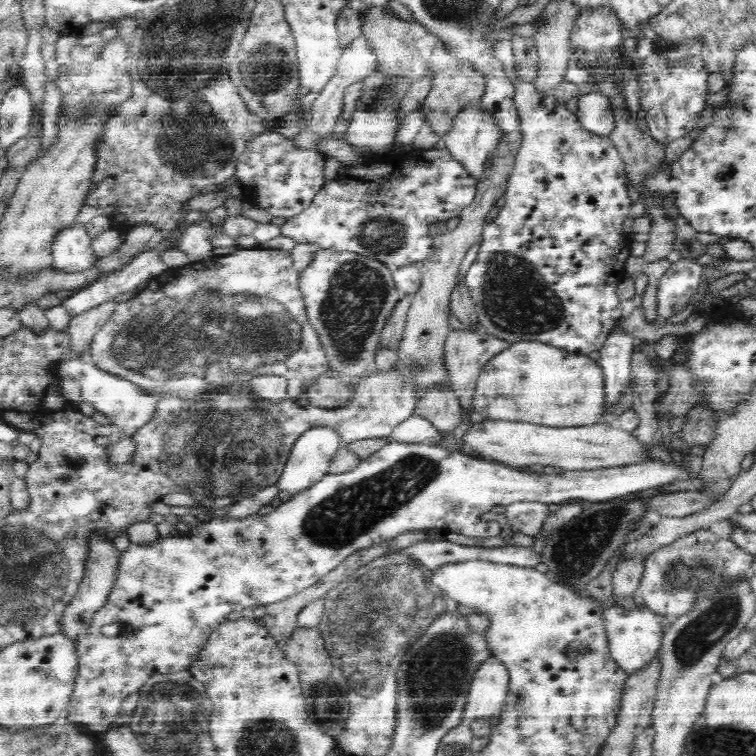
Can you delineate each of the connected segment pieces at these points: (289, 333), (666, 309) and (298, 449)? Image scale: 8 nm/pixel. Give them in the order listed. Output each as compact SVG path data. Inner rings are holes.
M259 246L242 247L242 249L238 249L232 254L216 255L197 262L189 261L179 267L169 267L162 274L156 275L147 281L142 290L134 296L116 300L113 313L93 336L86 358L100 372L131 382L137 388L151 393L158 393L162 396L192 397L195 394L200 394L200 390L204 390L204 386L220 386L220 384L228 382L228 378L240 378L240 374L275 374L286 378L286 380L298 379L309 384L316 377L330 374L331 371L328 355L324 351L324 343L320 339L318 331L314 329L314 325L308 321L306 301L299 289L298 273L298 269L294 266L294 257L291 251Z
M680 256L678 260L670 262L666 272L659 279L657 314L661 318L669 318L681 311L687 303L690 303L691 296L696 292L696 288L698 288L698 284L702 280L702 274L706 273L702 270L702 266L696 258Z
M314 426L304 430L292 446L289 458L285 463L284 471L279 479L280 489L291 494L304 490L320 481L322 476L329 473L329 464L341 448L345 447L341 433L330 426Z

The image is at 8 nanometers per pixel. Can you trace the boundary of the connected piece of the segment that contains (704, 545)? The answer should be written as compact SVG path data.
M706 528L676 541L650 553L639 578L638 598L652 612L680 616L689 609L694 596L711 593L724 579L751 574L754 556L744 553L732 538L721 538Z

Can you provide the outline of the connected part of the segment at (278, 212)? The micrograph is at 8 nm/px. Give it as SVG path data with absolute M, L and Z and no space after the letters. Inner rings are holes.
M254 130L237 155L233 181L239 184L240 200L261 208L272 217L292 218L308 208L309 202L326 180L326 158L329 155L298 145L296 138L288 138L280 132Z

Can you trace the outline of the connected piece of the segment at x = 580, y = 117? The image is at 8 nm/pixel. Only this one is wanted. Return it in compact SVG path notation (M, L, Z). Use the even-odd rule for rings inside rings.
M596 91L588 92L577 99L574 117L578 126L596 134L607 135L613 127L608 99Z

